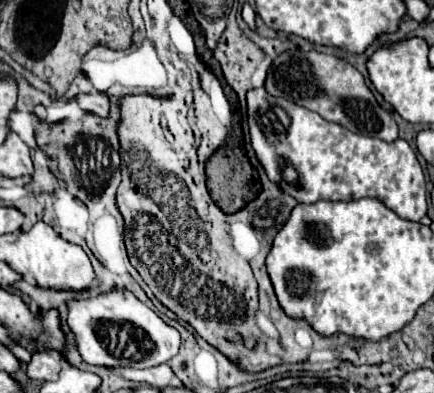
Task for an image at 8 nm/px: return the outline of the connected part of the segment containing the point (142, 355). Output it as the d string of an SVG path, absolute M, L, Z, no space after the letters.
M107 292L107 294L99 294L95 298L87 298L87 300L71 300L69 302L69 316L67 316L67 324L71 328L73 334L77 334L77 344L79 344L79 352L83 356L85 362L95 364L95 366L105 366L105 368L125 368L125 366L133 366L133 368L151 368L151 366L159 366L169 362L181 344L179 332L165 324L149 306L145 306L143 302L139 302L131 292Z

